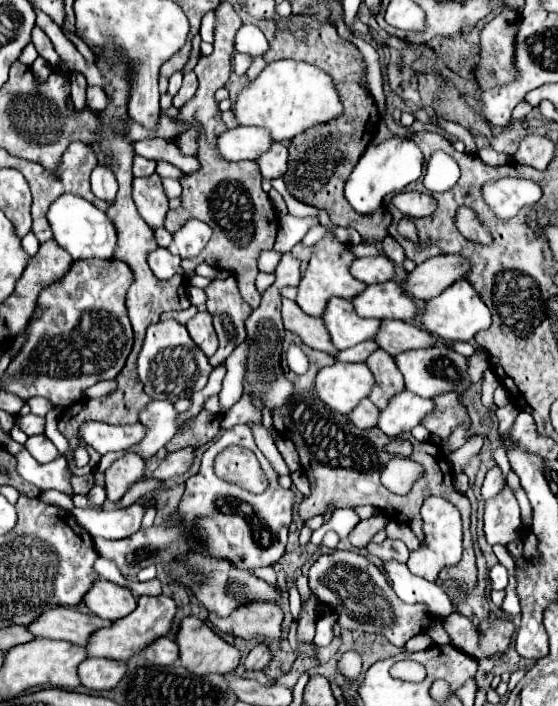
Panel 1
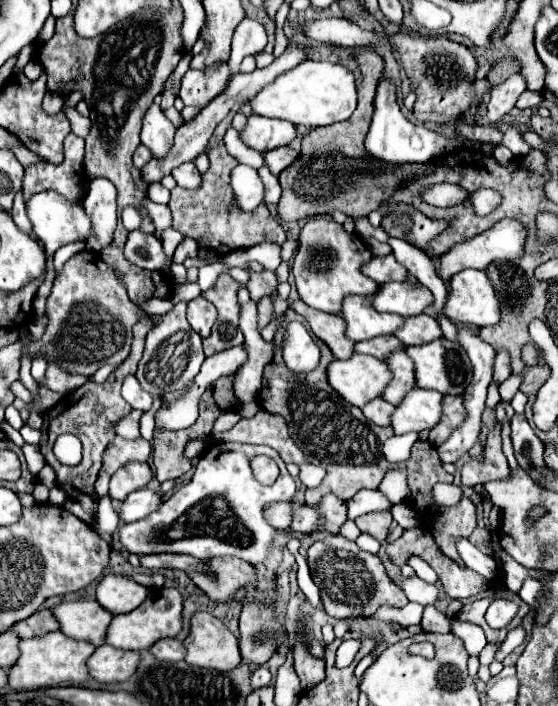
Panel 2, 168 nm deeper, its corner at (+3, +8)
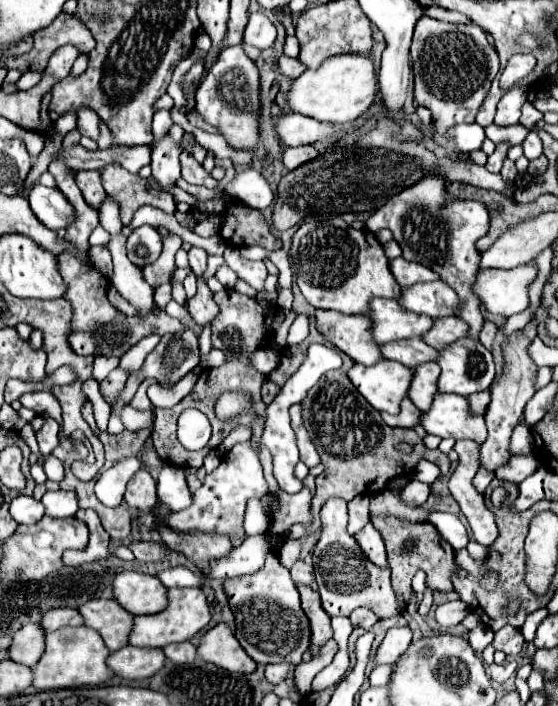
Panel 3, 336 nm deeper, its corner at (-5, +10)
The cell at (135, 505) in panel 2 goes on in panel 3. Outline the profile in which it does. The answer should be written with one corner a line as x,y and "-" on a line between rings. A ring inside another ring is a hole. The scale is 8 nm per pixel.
165,464
157,478
159,478
157,496
163,506
167,506
171,512
177,512
177,510
191,506
193,496
189,492
189,486
185,480
185,468

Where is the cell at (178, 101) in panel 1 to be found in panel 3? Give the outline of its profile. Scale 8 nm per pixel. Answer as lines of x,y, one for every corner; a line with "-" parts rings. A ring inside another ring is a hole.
229,46
219,54
219,62
211,66
203,78
195,100
195,110
207,124
219,130
229,146
237,150
253,150
259,142
259,116
261,116
261,80
257,64
243,52
241,46

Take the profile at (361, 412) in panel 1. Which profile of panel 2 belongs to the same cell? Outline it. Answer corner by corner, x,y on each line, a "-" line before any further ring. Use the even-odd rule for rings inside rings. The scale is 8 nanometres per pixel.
373,398
361,410
369,422
373,422
377,426
389,426
389,416
395,410
395,406
387,404
383,398

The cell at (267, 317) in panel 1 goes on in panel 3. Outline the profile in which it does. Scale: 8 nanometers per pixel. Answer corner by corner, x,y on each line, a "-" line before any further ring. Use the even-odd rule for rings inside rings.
227,246
223,258
225,258
227,266
231,270
235,270
235,274
239,278
243,278
247,284
251,284
255,290
261,290
263,288
263,282
267,278
267,268
265,268
265,264
261,260
259,262
245,260
239,254
239,248
235,248
235,246

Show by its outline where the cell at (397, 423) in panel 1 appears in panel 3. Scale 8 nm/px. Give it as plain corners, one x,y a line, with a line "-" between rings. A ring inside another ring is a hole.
435,394
433,406
423,414
421,424
429,434
441,438
469,438
477,444
483,444
487,438
483,416
473,416
467,398
455,394

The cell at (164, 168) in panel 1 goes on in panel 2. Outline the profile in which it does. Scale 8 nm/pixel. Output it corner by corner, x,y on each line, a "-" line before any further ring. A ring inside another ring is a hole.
185,162
185,164
177,166
177,168
173,168
171,176
183,188
197,188
201,184
201,174
199,174
199,170
195,168
193,162

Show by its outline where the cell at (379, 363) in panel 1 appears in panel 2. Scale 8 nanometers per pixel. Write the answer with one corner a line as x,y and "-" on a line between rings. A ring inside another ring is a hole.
403,350
391,352
385,362
387,362
389,370
393,372
393,378
387,384
387,388
383,390
381,398
387,400
389,404
399,404
399,400
403,400
403,396
415,386
413,364
411,364
411,358
405,356

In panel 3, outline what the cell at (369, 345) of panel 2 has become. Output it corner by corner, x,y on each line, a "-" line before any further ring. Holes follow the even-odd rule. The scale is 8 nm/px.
413,338
407,342
389,342
381,346
385,358
401,362
407,368
415,368
423,362
435,362
439,358
439,350
425,344
421,338

